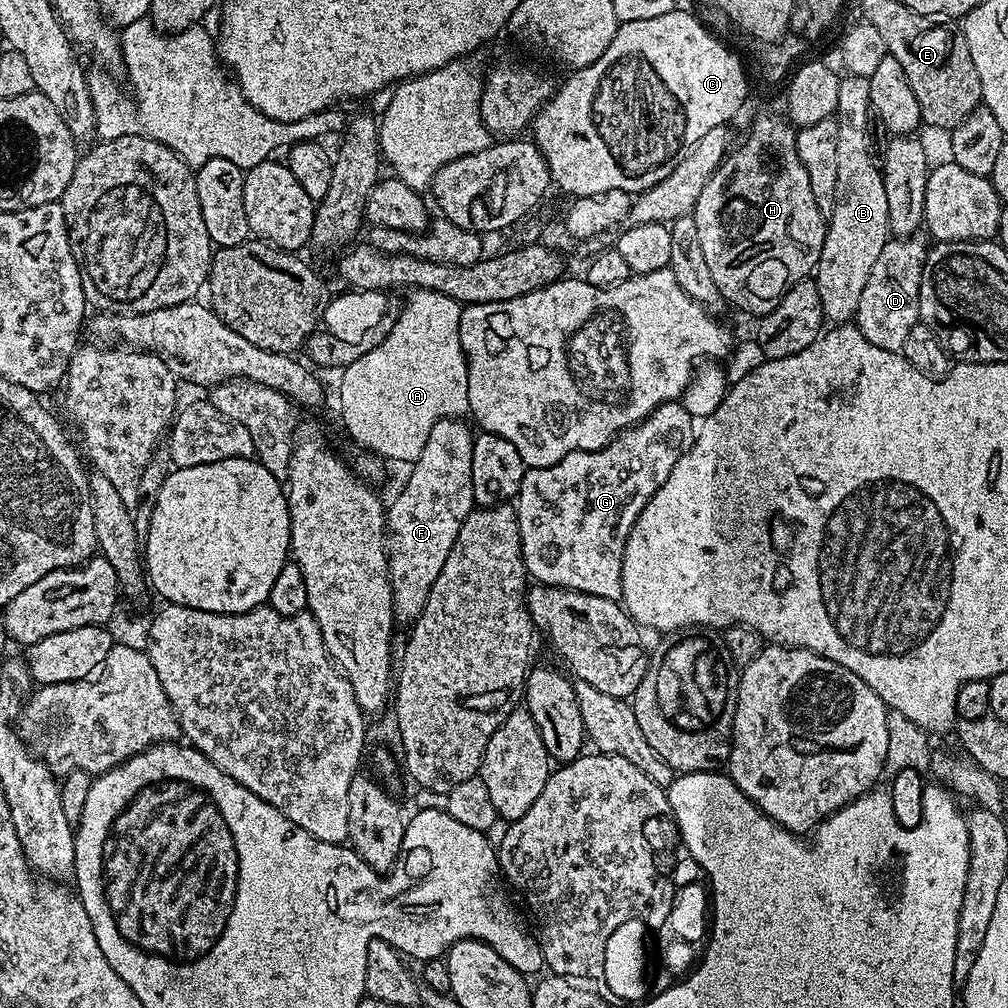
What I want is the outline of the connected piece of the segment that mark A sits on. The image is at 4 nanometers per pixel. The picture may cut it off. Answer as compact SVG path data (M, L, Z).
M417 288L407 293L390 334L374 350L362 354L339 373L340 416L361 449L383 456L385 461L414 462L440 420L460 418L468 412L468 360L460 341L462 305L441 292Z

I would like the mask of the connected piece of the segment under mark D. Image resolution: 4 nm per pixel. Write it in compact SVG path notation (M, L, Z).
M920 234L889 238L886 246L882 246L882 254L878 254L878 262L874 262L870 278L866 278L866 290L862 290L862 298L858 298L854 317L856 328L862 330L874 346L900 352L902 342L906 342L906 334L910 334L920 320L920 283L929 247L929 241Z

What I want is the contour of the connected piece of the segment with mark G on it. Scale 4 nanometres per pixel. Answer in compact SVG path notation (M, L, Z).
M683 403L660 404L646 419L640 421L639 424L632 425L631 428L624 429L604 448L599 448L593 452L571 452L566 454L566 458L554 462L554 466L528 468L521 479L520 490L514 497L525 573L531 579L533 576L533 581L536 584L547 584L549 588L566 588L570 592L585 592L586 594L594 594L598 598L610 598L619 601L622 594L622 558L624 557L626 538L630 538L630 530L634 526L638 514L642 514L646 502L650 502L650 498L659 490L662 482L666 482L666 478L670 478L670 470L674 470L674 462L678 462L678 458L682 458L682 454L686 454L686 450L692 445L693 439L694 418L684 409Z

